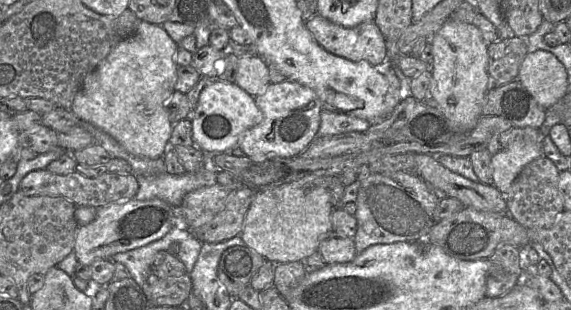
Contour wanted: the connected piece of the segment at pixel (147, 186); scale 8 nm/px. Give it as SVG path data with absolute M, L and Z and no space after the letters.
M202 168L198 172L184 172L172 175L167 172L157 176L135 174L138 190L135 199L139 201L160 199L178 209L189 192L217 183L216 172Z

